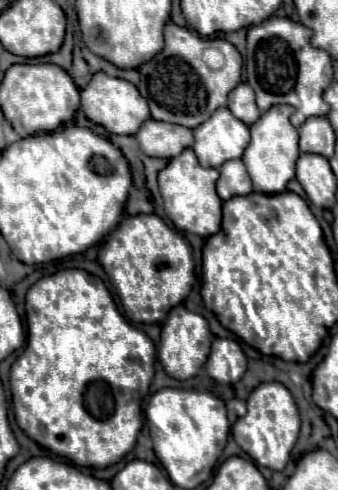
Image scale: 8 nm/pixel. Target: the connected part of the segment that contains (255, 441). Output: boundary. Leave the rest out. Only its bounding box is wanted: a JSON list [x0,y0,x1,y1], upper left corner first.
[232,381,300,471]

